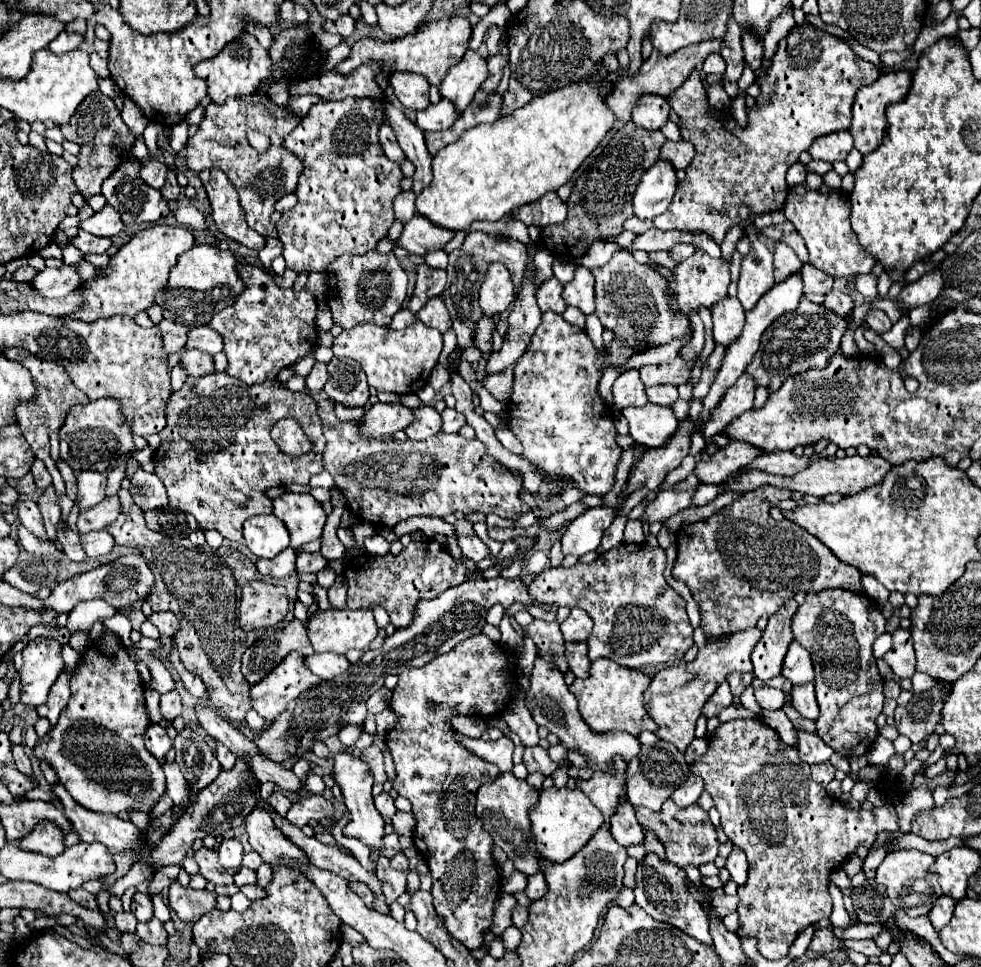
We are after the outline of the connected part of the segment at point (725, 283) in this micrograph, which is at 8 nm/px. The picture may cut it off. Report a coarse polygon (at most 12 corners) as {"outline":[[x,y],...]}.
{"outline":[[696,250],[672,268],[672,304],[690,316],[728,296],[730,264]]}

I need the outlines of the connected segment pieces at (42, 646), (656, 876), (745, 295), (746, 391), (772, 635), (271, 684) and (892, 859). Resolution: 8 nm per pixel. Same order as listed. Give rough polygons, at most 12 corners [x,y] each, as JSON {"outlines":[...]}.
{"outlines":[[[36,638],[24,650],[20,702],[40,706],[64,672],[62,644]],[[644,856],[636,904],[712,946],[708,916],[684,870]],[[754,234],[742,260],[738,300],[746,310],[774,286],[772,252]],[[744,372],[704,424],[704,438],[720,434],[754,406],[756,382]],[[788,600],[770,616],[754,646],[760,680],[780,676],[792,642],[790,624],[798,604]],[[292,652],[250,688],[250,706],[272,722],[320,678]],[[890,852],[876,870],[892,904],[912,918],[942,896],[934,856]]]}

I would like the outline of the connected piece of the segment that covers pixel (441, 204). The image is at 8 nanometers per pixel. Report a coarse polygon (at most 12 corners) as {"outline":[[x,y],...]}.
{"outline":[[612,76],[434,156],[416,212],[464,232],[556,192],[614,126]]}

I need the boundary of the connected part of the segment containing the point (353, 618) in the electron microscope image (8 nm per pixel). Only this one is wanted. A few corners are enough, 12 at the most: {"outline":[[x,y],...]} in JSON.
{"outline":[[324,610],[308,622],[316,652],[368,650],[372,610]]}

